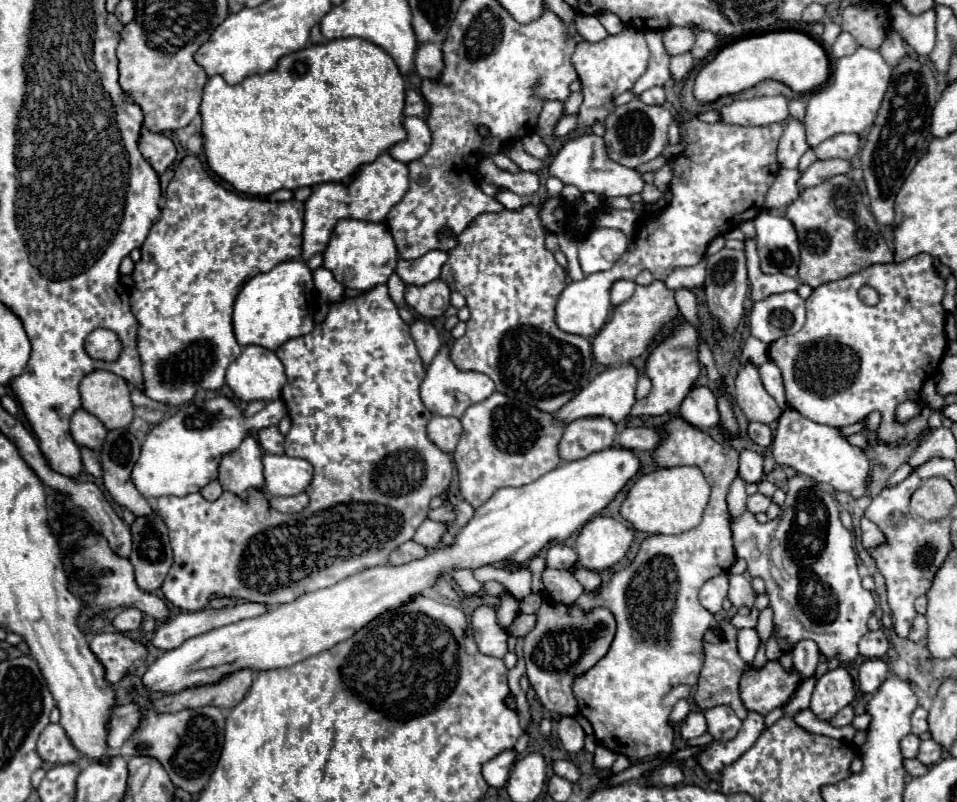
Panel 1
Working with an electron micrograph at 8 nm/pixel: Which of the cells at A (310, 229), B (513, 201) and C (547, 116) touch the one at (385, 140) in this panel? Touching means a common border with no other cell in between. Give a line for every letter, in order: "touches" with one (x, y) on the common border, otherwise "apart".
A: touches (352, 175)
B: apart
C: apart

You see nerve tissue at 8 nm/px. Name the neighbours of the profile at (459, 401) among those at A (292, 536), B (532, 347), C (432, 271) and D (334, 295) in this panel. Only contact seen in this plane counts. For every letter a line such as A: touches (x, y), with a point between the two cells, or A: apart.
A: touches (420, 395)
B: touches (470, 370)
C: apart
D: apart

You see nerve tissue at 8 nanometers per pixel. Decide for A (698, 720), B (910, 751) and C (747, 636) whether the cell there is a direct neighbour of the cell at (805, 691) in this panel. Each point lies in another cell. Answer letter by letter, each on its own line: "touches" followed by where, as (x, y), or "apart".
A: apart
B: apart
C: apart

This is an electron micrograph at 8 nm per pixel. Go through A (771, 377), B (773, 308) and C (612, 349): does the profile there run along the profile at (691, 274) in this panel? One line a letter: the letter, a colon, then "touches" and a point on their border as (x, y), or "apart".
A: apart
B: apart
C: touches (667, 286)

